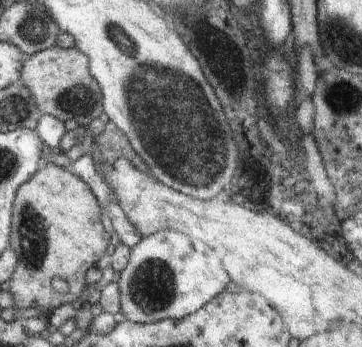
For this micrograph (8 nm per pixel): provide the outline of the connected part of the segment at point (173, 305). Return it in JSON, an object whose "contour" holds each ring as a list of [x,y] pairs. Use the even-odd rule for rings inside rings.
{"contour":[[[160,230],[142,238],[131,248],[129,262],[120,273],[120,311],[129,322],[137,324],[151,324],[168,318],[180,320],[200,310],[230,282],[220,258],[208,246],[206,254],[202,254],[190,246],[186,234],[174,230]]]}

